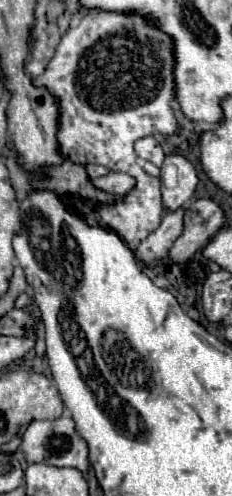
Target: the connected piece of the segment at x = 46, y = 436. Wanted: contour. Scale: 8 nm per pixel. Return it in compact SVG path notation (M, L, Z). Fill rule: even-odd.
M61 416L57 420L33 420L23 434L21 450L27 462L45 462L51 466L71 466L81 470L85 480L89 480L89 460L87 460L87 444L75 432L75 422L69 416Z

